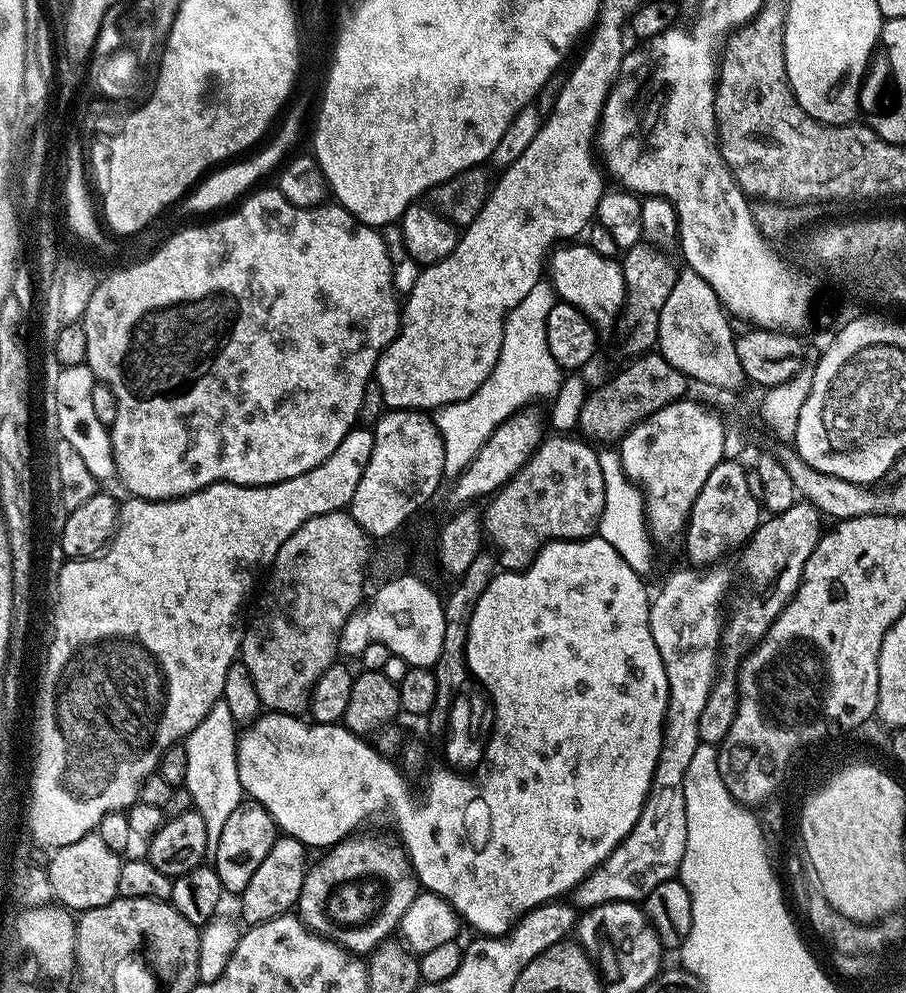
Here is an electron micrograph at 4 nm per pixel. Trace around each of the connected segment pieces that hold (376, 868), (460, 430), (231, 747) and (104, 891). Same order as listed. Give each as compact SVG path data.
M349 835L347 840L333 844L321 855L324 857L317 864L315 861L309 867L306 878L302 882L298 915L319 936L335 940L349 952L368 954L399 929L402 914L406 914L410 902L414 902L416 897L418 881L408 853L404 851L403 843L395 839L387 840L384 836L360 835Z
M551 283L536 284L508 312L504 320L504 337L502 350L498 354L498 362L494 362L494 370L470 394L470 398L446 404L435 413L436 428L444 443L444 474L445 477L455 478L467 468L468 463L482 450L486 438L494 434L494 430L506 418L521 411L531 400L538 396L551 398L560 388L562 370L558 362L554 362L554 354L550 354L550 346L546 342L546 318L550 318L550 310L558 302L556 289Z
M222 698L183 741L186 750L186 778L183 787L188 788L190 792L193 799L192 808L200 813L202 822L206 822L206 846L208 856L212 858L218 854L218 838L222 838L226 821L230 814L234 814L234 810L238 810L246 796L238 778L237 739L238 722L234 714L230 714L230 706L226 706Z
M96 834L83 836L78 838L78 842L70 842L70 846L55 849L51 856L52 861L46 864L48 881L53 897L63 907L81 913L98 906L106 906L111 900L117 899L118 874L122 860Z

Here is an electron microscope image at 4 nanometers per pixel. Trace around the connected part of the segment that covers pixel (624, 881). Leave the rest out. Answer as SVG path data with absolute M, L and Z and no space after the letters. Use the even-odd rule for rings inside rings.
M720 570L687 571L674 573L661 586L660 593L657 596L655 593L650 600L650 634L654 634L654 646L658 646L658 654L662 654L662 666L666 666L668 679L668 709L664 715L663 744L654 770L652 785L630 834L626 834L624 841L605 858L602 866L597 866L572 889L571 903L580 910L587 910L599 904L609 904L615 900L643 901L644 897L650 894L650 890L654 890L654 886L673 879L679 873L682 854L686 854L684 775L686 766L690 766L690 757L701 744L698 718L702 716L702 706L706 706L712 679L716 676L716 657L722 631L722 601L730 586L729 573L727 576L724 572L716 572Z

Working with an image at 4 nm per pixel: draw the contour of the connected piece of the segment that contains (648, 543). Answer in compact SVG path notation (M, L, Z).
M601 451L600 465L602 466L602 482L606 486L606 502L602 506L598 534L603 540L610 542L610 546L614 546L614 550L618 550L618 554L622 554L624 561L635 572L646 574L652 564L654 544L648 535L644 515L644 494L625 474L619 451Z

